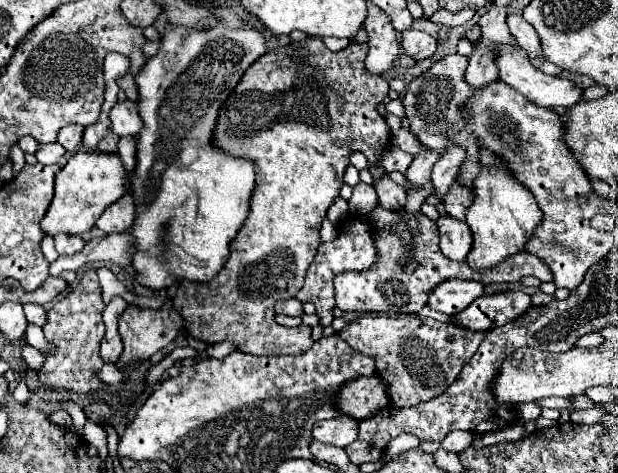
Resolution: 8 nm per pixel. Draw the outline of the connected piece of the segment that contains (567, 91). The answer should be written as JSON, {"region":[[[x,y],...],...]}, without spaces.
{"region":[[[494,45],[496,51],[496,59],[494,63],[498,65],[500,71],[500,81],[508,83],[512,89],[516,89],[518,93],[522,93],[528,101],[542,105],[542,107],[572,107],[578,101],[582,101],[582,89],[578,89],[570,79],[564,77],[550,77],[542,71],[538,71],[530,61],[528,55],[522,47],[518,45]]]}

